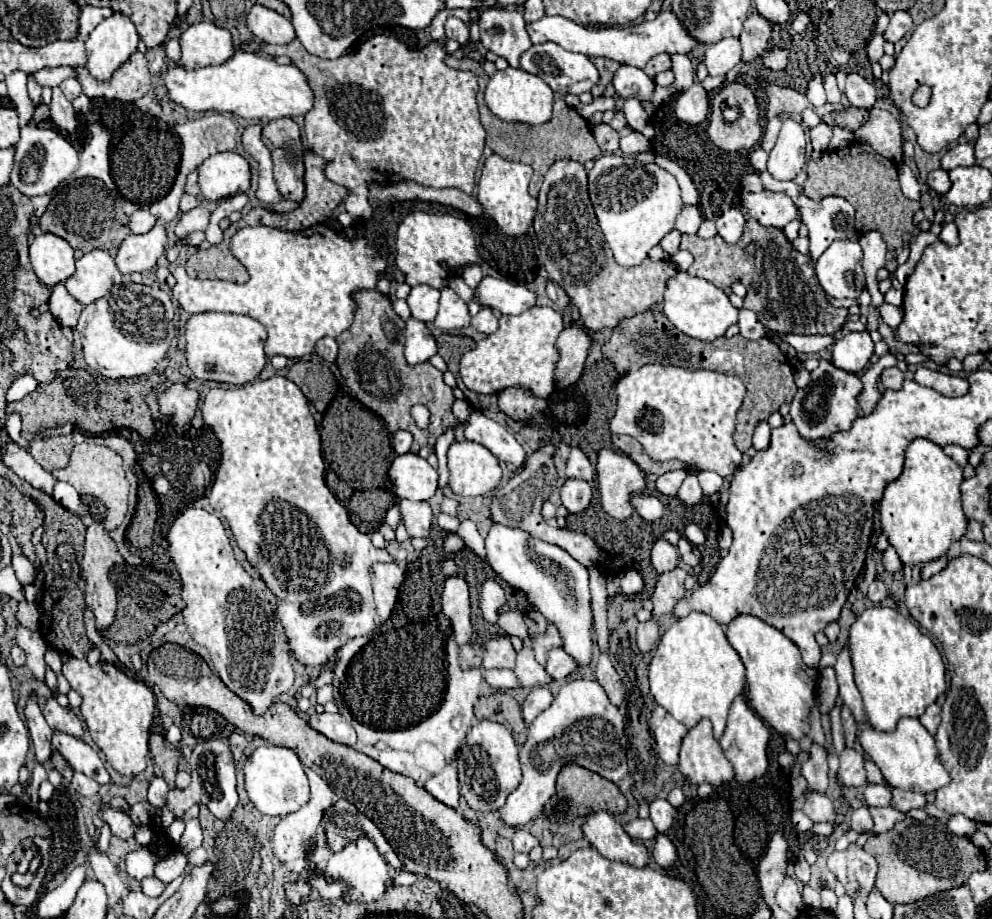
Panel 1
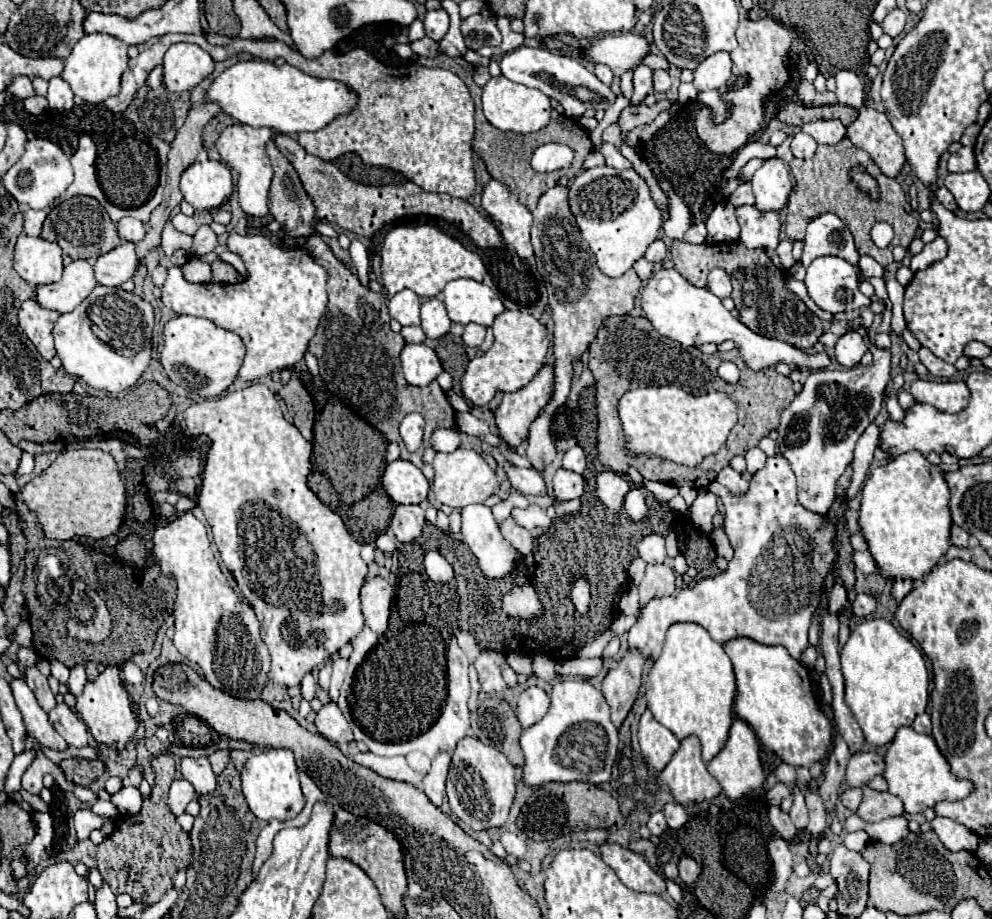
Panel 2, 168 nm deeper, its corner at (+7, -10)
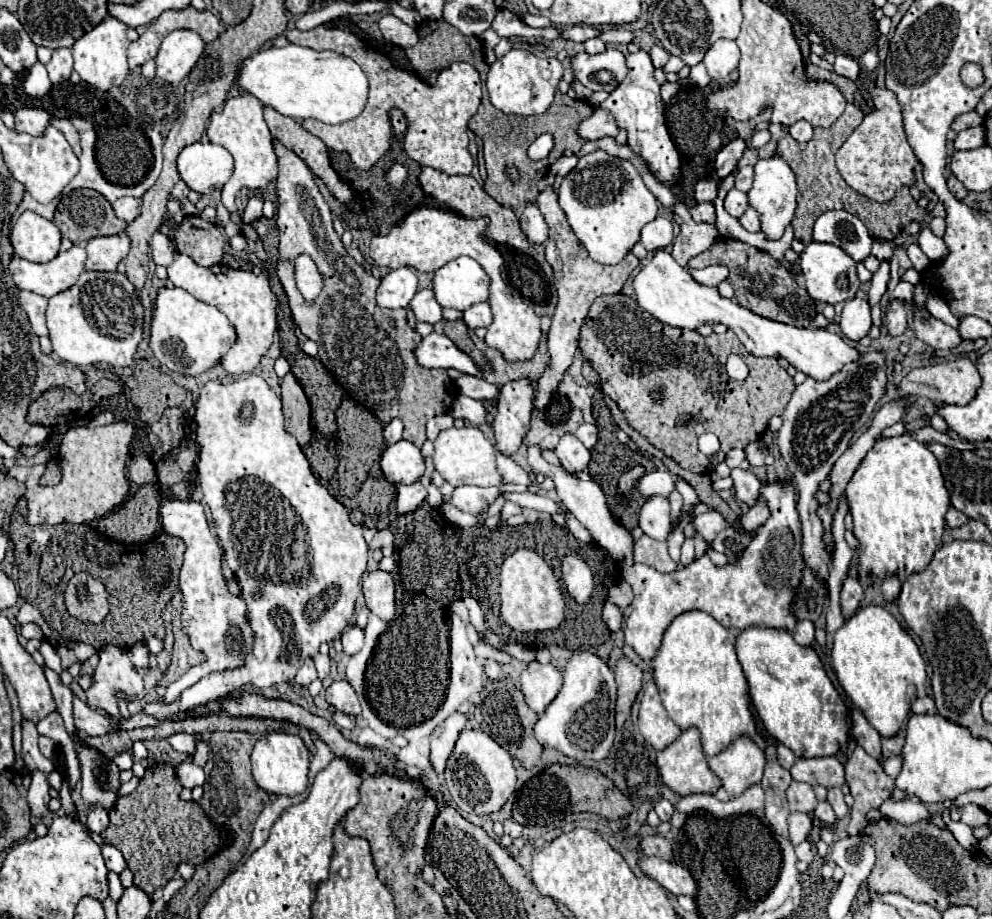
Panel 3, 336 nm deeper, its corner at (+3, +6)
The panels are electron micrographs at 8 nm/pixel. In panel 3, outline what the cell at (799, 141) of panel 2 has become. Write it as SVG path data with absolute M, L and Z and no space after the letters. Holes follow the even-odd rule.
M799 120L799 122L795 122L795 124L789 126L789 134L797 142L809 142L813 138L813 126L807 120Z

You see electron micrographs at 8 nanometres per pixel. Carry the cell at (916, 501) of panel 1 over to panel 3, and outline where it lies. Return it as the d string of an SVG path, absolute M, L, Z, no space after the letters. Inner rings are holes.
M909 434L879 440L867 452L865 460L853 474L845 492L855 524L853 534L859 538L863 550L861 566L867 572L877 574L881 578L894 574L892 576L897 576L902 585L906 577L927 567L935 550L941 546L941 536L945 532L945 514L951 506L951 500L949 490L945 486L945 478L939 468L939 460L925 444L917 442Z

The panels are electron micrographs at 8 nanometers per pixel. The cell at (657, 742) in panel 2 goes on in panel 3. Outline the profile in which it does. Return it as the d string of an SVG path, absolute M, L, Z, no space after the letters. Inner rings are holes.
M653 680L645 686L637 724L639 724L639 732L645 738L645 742L649 742L655 750L667 748L681 734L681 728L675 726L673 720L667 716Z

